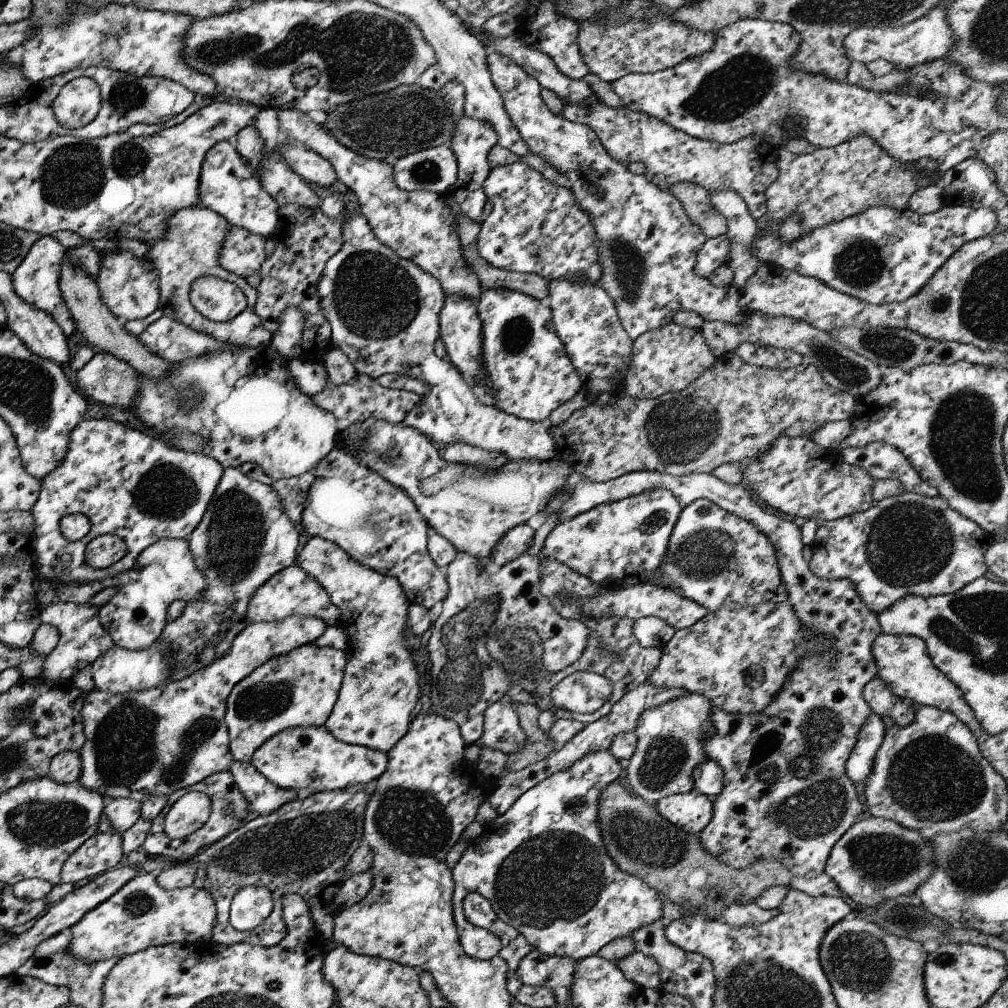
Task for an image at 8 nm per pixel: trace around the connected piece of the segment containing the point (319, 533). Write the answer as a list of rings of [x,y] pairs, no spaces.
[[[337,446],[317,461],[311,474],[314,479],[308,488],[300,516],[300,524],[309,536],[331,541],[354,561],[379,574],[395,578],[410,604],[421,605],[425,610],[429,610],[436,602],[443,602],[448,584],[444,571],[430,559],[427,552],[429,528],[425,519],[417,512],[413,501],[400,488],[359,464]]]

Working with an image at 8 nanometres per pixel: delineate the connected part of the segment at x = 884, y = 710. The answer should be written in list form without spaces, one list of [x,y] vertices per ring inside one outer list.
[[[877,676],[864,684],[862,697],[871,711],[880,718],[889,717],[897,726],[907,726],[913,720],[911,702],[893,695],[889,687]]]

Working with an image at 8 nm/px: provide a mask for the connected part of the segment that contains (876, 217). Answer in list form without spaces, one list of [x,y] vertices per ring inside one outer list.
[[[945,205],[939,210],[924,215],[913,212],[908,207],[903,210],[888,206],[869,207],[863,212],[833,221],[828,225],[810,230],[789,243],[781,242],[777,232],[758,230],[750,242],[750,253],[761,263],[769,263],[775,268],[795,271],[797,274],[813,277],[824,285],[846,295],[858,298],[870,305],[901,302],[919,293],[929,277],[967,241],[992,234],[998,224],[996,214],[987,207],[966,207]]]

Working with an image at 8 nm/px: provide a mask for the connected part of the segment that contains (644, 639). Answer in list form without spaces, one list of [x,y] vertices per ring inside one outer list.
[[[641,617],[632,624],[633,636],[642,647],[661,649],[675,631],[666,622],[657,617]]]

